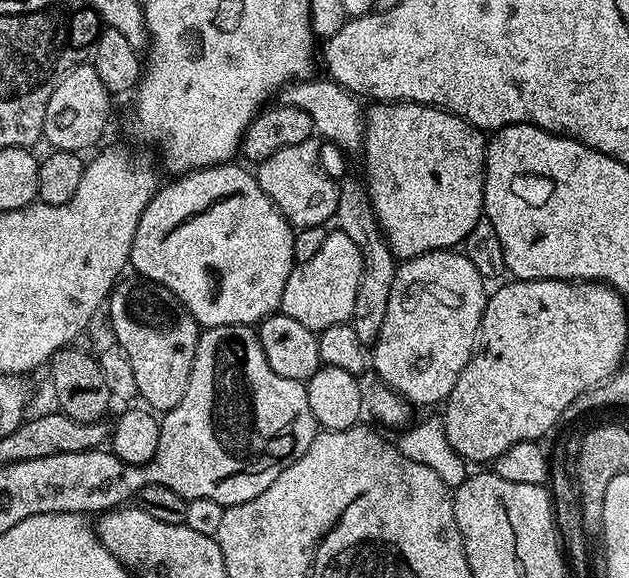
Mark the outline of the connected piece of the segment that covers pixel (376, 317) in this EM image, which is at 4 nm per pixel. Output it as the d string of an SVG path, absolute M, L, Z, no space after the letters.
M352 175L339 178L334 223L337 223L335 225L337 230L346 234L352 243L356 243L358 250L362 253L360 284L356 289L355 306L350 324L356 336L359 337L360 343L370 347L379 337L385 312L388 311L388 298L391 294L398 261L385 239L385 234L378 226L374 209L371 207L369 193L359 178L357 180Z

